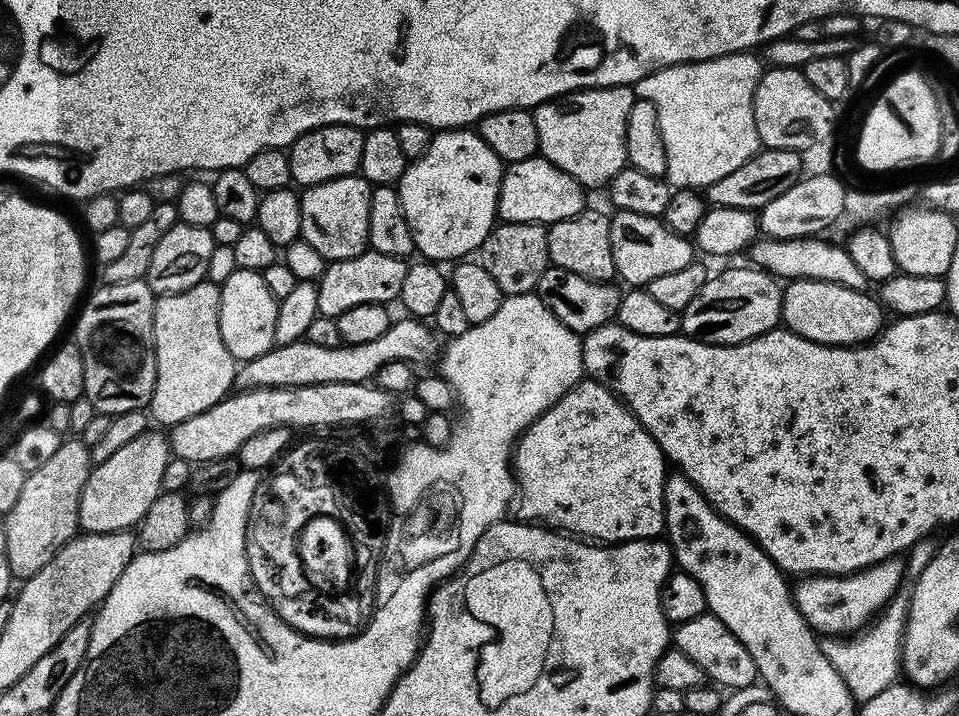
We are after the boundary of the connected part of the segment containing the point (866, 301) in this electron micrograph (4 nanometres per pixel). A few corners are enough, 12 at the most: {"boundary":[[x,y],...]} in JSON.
{"boundary":[[789,280],[780,318],[819,344],[876,339],[875,295],[825,280]]}

